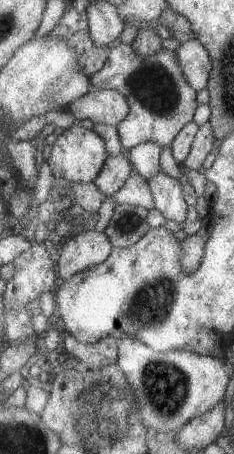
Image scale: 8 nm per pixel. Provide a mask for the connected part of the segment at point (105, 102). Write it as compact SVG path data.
M94 88L93 91L72 102L70 109L78 120L91 119L95 124L118 127L131 114L131 100L122 91Z

